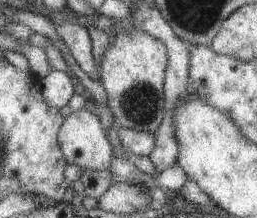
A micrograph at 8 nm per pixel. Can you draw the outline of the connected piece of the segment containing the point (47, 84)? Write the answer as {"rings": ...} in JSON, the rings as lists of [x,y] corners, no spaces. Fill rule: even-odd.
{"rings":[[[52,69],[47,76],[41,78],[42,94],[48,106],[67,111],[67,104],[75,90],[73,80],[69,74]]]}

